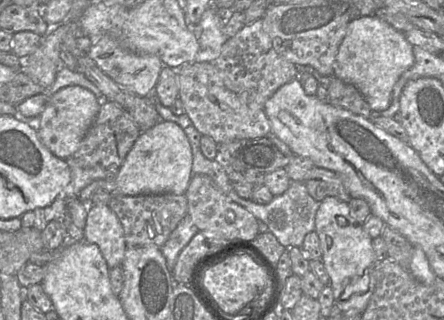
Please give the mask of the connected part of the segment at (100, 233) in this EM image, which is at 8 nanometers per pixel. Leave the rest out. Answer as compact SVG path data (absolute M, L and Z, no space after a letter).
M108 205L90 207L83 231L83 240L99 247L110 269L121 266L128 246L122 224Z

